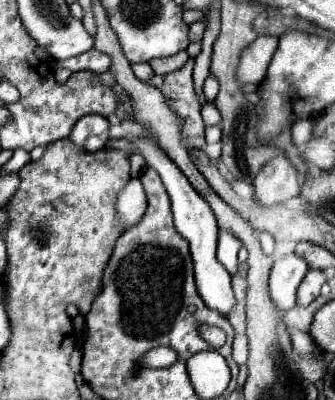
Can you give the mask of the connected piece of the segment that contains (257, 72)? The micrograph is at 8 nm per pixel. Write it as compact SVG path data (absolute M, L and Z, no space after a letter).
M258 36L248 48L240 54L240 64L236 70L236 78L240 84L260 84L266 76L268 64L276 52L278 38L276 36Z

